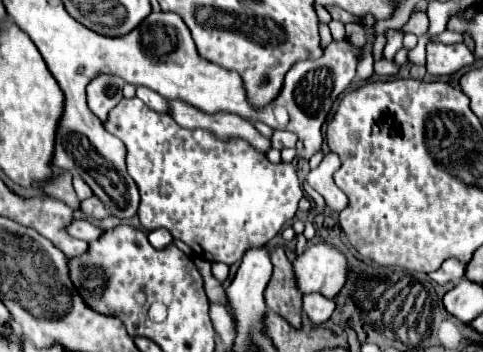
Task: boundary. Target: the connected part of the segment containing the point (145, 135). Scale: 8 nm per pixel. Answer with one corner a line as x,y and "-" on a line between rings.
123,98
103,122
105,130
117,136
127,150
127,172
137,182
141,204
139,220
147,230
167,228
173,238
183,240
199,258
223,262
227,266
239,262
249,246
267,244
287,222
293,220
303,190
293,164
273,164
259,150
241,138
221,140
209,130
187,130
173,122
169,114
159,114
139,102
139,98

